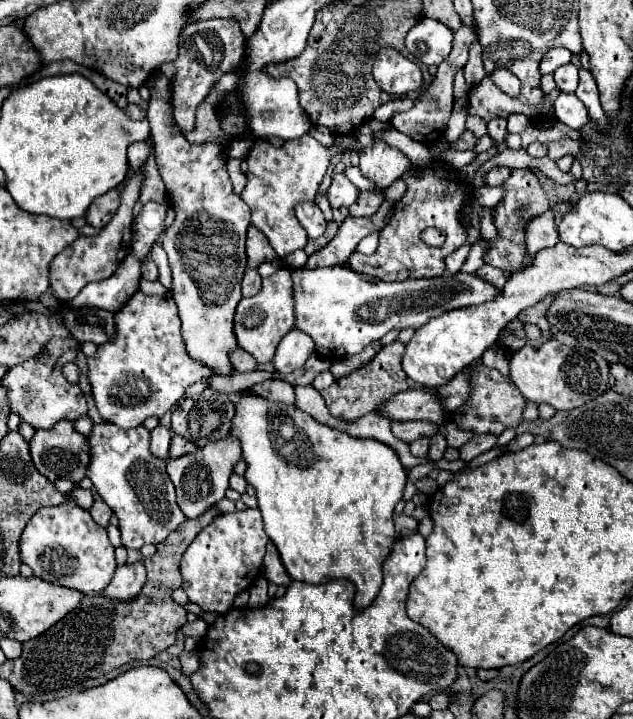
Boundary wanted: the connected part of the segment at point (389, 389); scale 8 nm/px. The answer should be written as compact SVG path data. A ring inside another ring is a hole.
M395 341L387 347L383 347L381 353L377 353L367 365L359 367L357 371L353 371L347 377L337 379L329 389L323 391L323 399L325 399L329 413L343 421L355 421L355 419L379 409L389 397L393 397L401 391L407 391L407 375L401 369L403 353L405 353L405 345Z

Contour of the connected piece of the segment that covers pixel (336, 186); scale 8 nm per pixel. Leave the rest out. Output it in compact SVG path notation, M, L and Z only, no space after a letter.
M343 173L333 175L333 181L327 189L327 199L331 203L331 209L351 207L355 203L357 195L359 195L359 189Z

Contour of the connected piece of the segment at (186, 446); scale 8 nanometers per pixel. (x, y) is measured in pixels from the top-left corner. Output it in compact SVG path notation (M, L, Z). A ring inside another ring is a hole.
M173 435L171 449L169 449L169 455L171 457L183 457L183 455L187 455L191 451L197 451L197 445L195 443L191 443L191 441L187 441L187 439L179 437L179 435Z

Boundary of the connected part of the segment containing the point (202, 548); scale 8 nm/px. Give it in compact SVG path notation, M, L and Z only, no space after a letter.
M243 509L215 517L213 523L209 523L197 535L197 539L193 539L181 559L183 589L191 603L197 603L203 611L227 613L235 595L243 589L249 589L259 575L267 543L269 537L263 529L259 509Z

